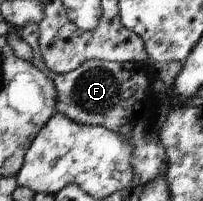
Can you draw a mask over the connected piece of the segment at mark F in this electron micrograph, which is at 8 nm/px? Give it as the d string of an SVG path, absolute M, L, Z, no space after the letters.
M25 23L18 29L21 39L29 45L33 53L32 65L41 69L55 85L57 93L57 112L65 115L70 121L102 126L108 131L113 131L121 137L127 137L133 147L131 155L131 167L140 184L143 185L157 175L164 175L167 169L167 157L163 151L163 145L158 137L147 139L147 133L153 133L155 129L155 117L165 111L165 102L161 102L151 89L151 83L155 81L155 72L142 62L107 62L91 59L81 63L74 71L63 74L51 73L44 67L38 50L38 24Z

